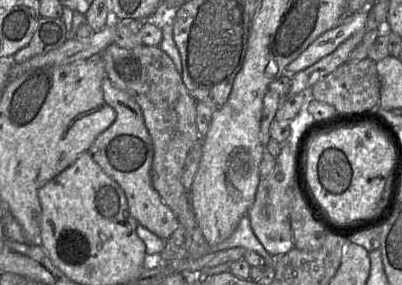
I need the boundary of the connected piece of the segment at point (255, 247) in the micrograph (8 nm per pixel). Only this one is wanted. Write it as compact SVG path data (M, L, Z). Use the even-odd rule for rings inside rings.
M247 214L241 218L232 235L218 245L209 246L209 252L224 251L233 247L241 247L258 253L265 259L266 266L271 266L275 269L275 257L266 251L261 242L255 236Z

